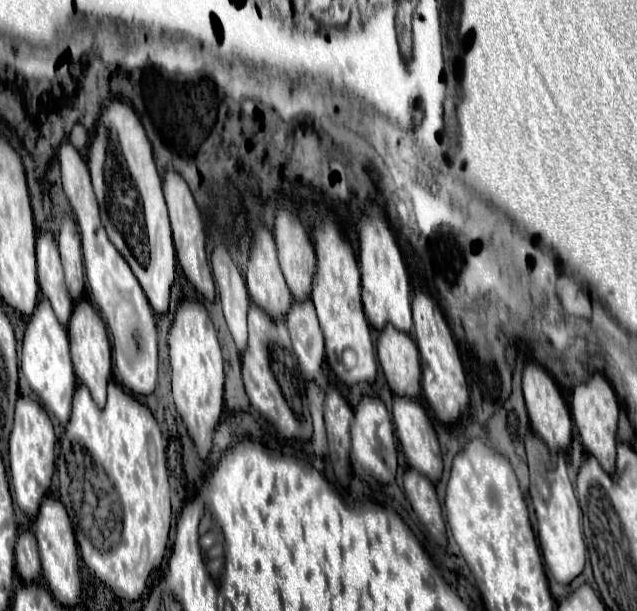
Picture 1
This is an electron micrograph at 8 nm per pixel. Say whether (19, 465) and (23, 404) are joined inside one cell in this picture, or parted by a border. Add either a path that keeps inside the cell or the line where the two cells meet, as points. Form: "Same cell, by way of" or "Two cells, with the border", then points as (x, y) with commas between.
Same cell, by way of (20, 465), (26, 441)

